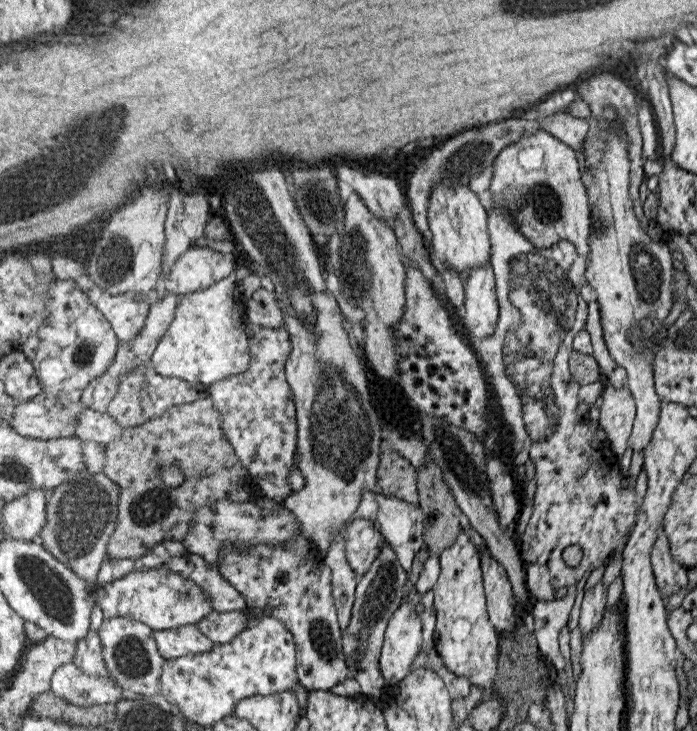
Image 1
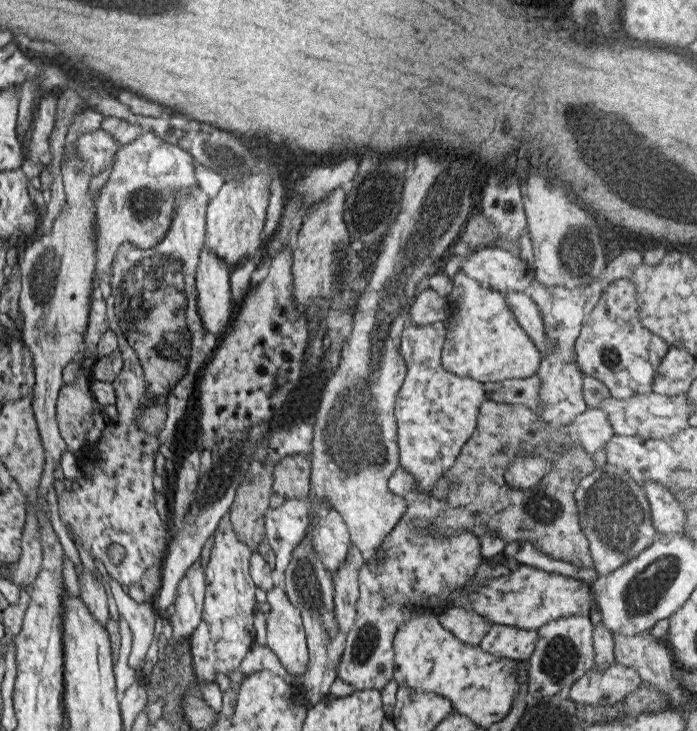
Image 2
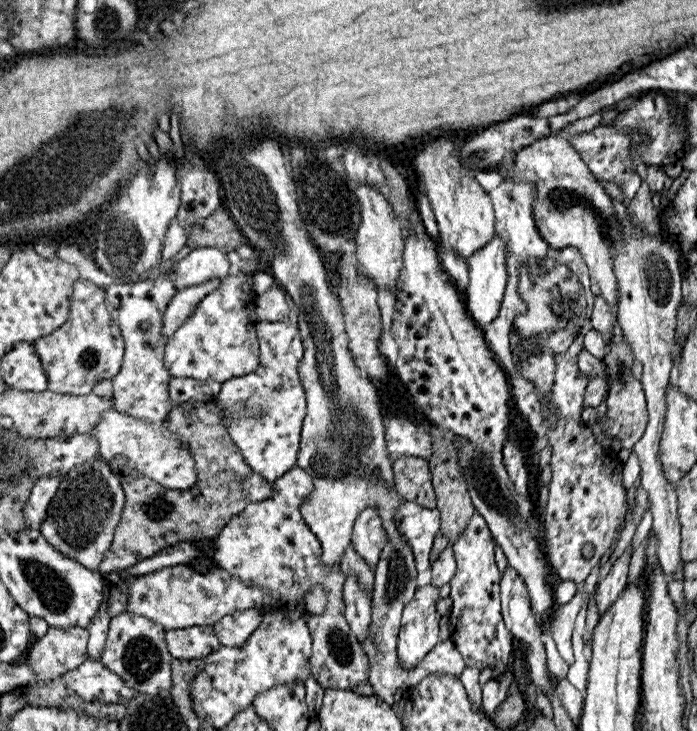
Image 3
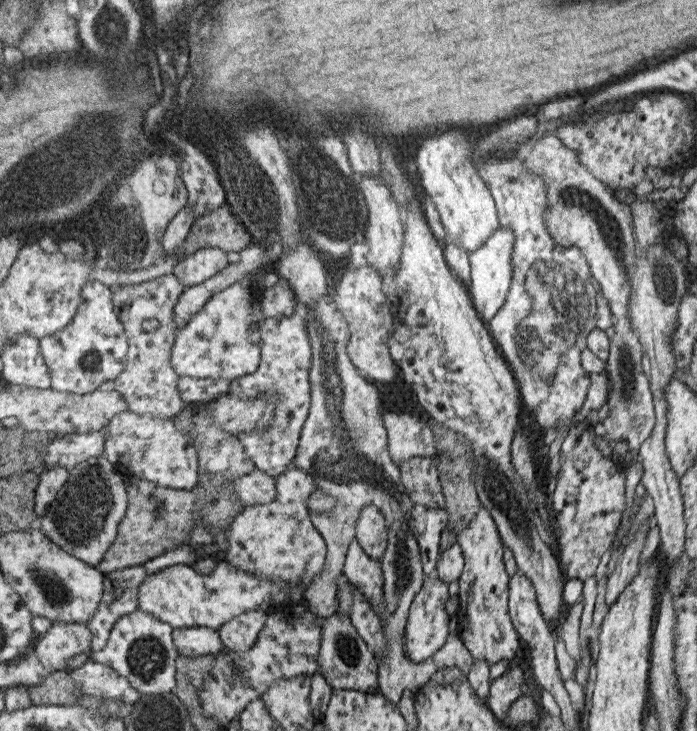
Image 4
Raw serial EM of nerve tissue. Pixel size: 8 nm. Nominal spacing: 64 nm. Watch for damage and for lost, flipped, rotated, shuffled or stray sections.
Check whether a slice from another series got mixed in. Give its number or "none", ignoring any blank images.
none

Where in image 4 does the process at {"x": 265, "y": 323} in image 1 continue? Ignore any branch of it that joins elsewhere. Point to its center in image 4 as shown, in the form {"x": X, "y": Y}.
{"x": 279, "y": 302}

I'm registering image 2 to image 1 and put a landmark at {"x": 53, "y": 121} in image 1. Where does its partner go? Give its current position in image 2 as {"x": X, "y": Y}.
{"x": 643, "y": 121}

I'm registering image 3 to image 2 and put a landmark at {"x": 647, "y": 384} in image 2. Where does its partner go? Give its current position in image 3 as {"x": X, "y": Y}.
{"x": 49, "y": 384}

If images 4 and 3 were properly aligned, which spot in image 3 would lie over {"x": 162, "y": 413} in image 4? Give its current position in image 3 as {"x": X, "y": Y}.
{"x": 162, "y": 413}

